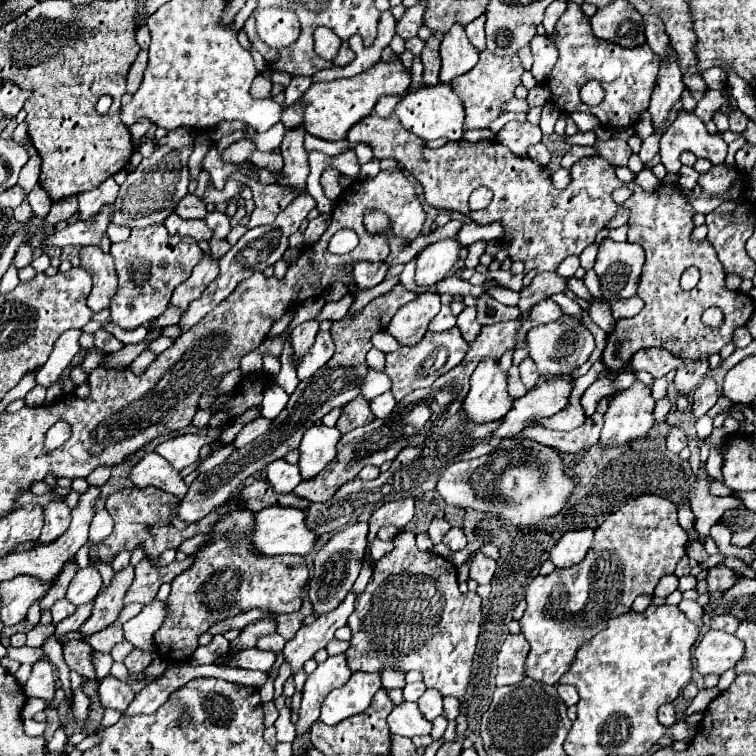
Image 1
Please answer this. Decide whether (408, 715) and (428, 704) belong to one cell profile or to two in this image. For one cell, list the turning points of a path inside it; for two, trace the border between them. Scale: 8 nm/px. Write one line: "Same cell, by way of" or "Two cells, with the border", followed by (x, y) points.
Two cells, with the border (417, 702), (418, 710), (423, 714), (423, 717), (425, 717), (425, 719), (428, 719), (429, 721), (432, 721)

